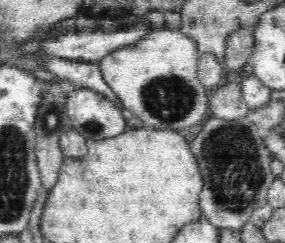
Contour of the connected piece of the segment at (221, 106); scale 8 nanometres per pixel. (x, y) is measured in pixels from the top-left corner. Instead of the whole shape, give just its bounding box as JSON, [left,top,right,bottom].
[209,82,249,123]

